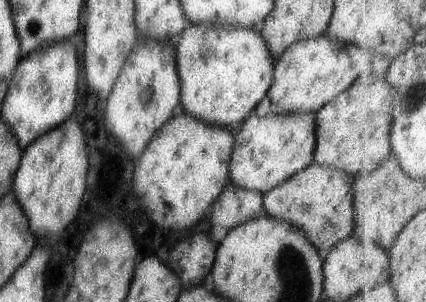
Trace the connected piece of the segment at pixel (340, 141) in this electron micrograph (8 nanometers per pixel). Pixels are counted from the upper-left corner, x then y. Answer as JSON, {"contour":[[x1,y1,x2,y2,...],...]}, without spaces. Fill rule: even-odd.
{"contour":[[381,70,376,78,354,81,336,98,332,98,324,108,320,108,316,112,316,144,313,163,330,168,338,166,340,172,350,170,354,174,364,170,370,170,370,172,378,170,380,164,388,160,388,156,392,154,396,92,398,90,388,82,388,77],[348,138,350,138,350,150,348,150]]}

